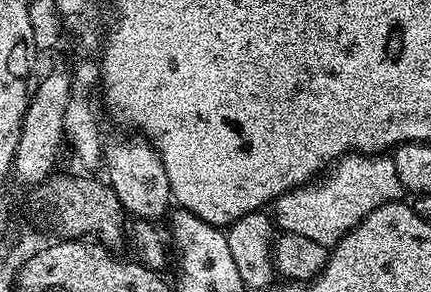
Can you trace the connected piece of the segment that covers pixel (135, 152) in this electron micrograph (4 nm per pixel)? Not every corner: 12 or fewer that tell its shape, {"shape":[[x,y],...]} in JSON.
{"shape":[[141,135],[105,145],[104,173],[123,209],[161,221],[168,174]]}

